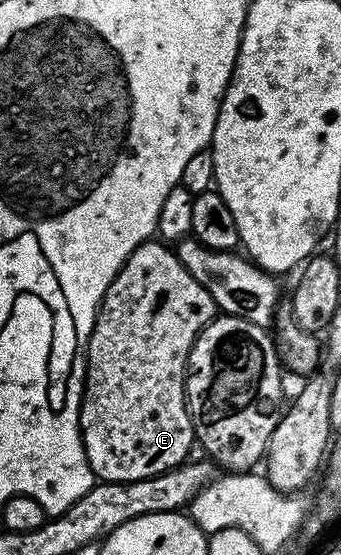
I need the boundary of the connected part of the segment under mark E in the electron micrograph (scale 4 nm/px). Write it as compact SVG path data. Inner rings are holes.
M164 242L141 243L135 249L135 253L127 257L123 269L119 269L119 273L113 278L107 293L101 299L101 305L97 309L97 320L89 338L89 347L85 351L85 391L81 395L81 440L85 446L87 461L98 480L107 483L139 481L147 477L155 477L164 471L170 471L172 467L178 467L180 463L190 458L189 450L195 447L195 436L189 407L185 403L185 370L189 364L189 354L197 339L197 334L217 314L217 302L211 297L211 293L207 293L207 289L203 289L203 285L199 285L199 281L195 281L195 277L189 275L184 265L177 260L176 254Z

